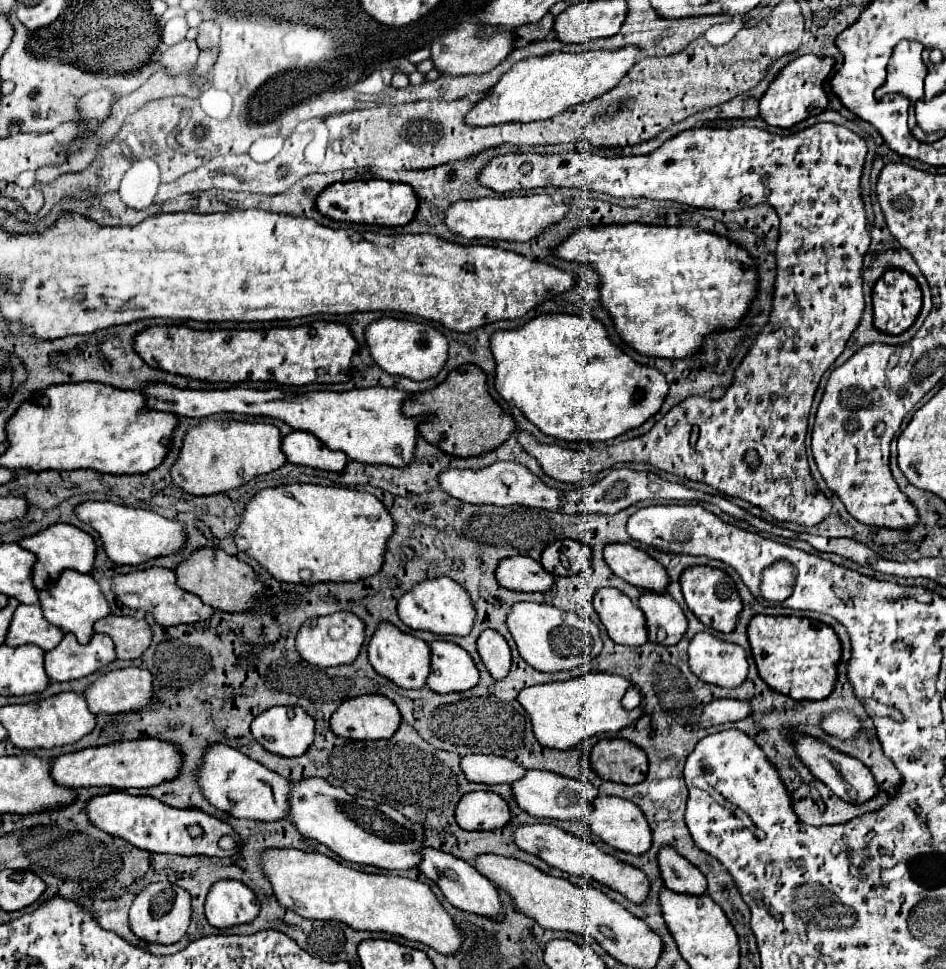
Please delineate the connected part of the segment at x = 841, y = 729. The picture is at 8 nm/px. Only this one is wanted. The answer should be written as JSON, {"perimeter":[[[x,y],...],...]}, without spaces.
{"perimeter":[[[831,713],[821,721],[821,727],[839,739],[853,739],[861,729],[861,721],[853,713]]]}

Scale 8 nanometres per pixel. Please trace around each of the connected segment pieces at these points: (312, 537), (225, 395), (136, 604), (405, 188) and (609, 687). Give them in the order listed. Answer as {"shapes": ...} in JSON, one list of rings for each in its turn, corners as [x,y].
{"shapes":[[[[281,485],[259,491],[241,515],[241,525],[235,531],[235,545],[253,557],[271,577],[277,581],[305,583],[303,573],[307,571],[309,583],[319,581],[357,581],[375,575],[381,569],[387,537],[393,533],[393,519],[383,503],[363,491],[347,487],[323,487],[323,485]]],[[[145,383],[141,387],[145,397],[145,409],[167,411],[185,417],[207,417],[215,413],[241,413],[259,415],[285,421],[289,427],[313,433],[325,447],[333,451],[343,451],[351,461],[371,463],[371,465],[393,465],[405,467],[413,459],[413,447],[417,437],[419,419],[409,419],[401,415],[401,403],[409,397],[405,391],[371,387],[371,389],[351,389],[343,393],[317,391],[317,393],[285,393],[281,389],[179,389],[169,383]]],[[[149,567],[149,569],[139,569],[131,571],[127,575],[115,575],[111,577],[111,591],[115,597],[129,609],[153,615],[153,619],[159,625],[181,625],[181,623],[197,623],[213,615],[213,607],[205,605],[197,595],[183,591],[181,587],[175,585],[175,573],[171,569],[163,567]]],[[[379,179],[369,181],[349,181],[349,183],[335,183],[329,185],[315,203],[317,211],[333,221],[351,221],[351,223],[365,223],[365,225],[379,225],[379,227],[397,227],[407,225],[417,209],[417,197],[409,185],[389,183]]],[[[585,673],[581,677],[573,677],[569,681],[543,683],[525,687],[519,691],[517,701],[529,713],[533,723],[535,739],[551,749],[571,749],[587,737],[605,731],[619,731],[641,717],[641,709],[627,711],[621,705],[621,697],[631,683],[621,675],[613,673]]]]}

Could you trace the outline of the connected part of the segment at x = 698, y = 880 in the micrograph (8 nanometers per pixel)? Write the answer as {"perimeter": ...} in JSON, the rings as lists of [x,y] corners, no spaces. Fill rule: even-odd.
{"perimeter":[[[661,847],[661,851],[657,853],[657,863],[667,889],[687,895],[705,893],[707,881],[701,871],[693,867],[683,855],[677,855],[673,847]]]}

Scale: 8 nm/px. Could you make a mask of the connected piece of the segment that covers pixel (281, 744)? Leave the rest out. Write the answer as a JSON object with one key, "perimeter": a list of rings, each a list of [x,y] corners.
{"perimeter":[[[271,707],[253,719],[251,733],[269,753],[297,757],[313,743],[315,721],[301,707]]]}

